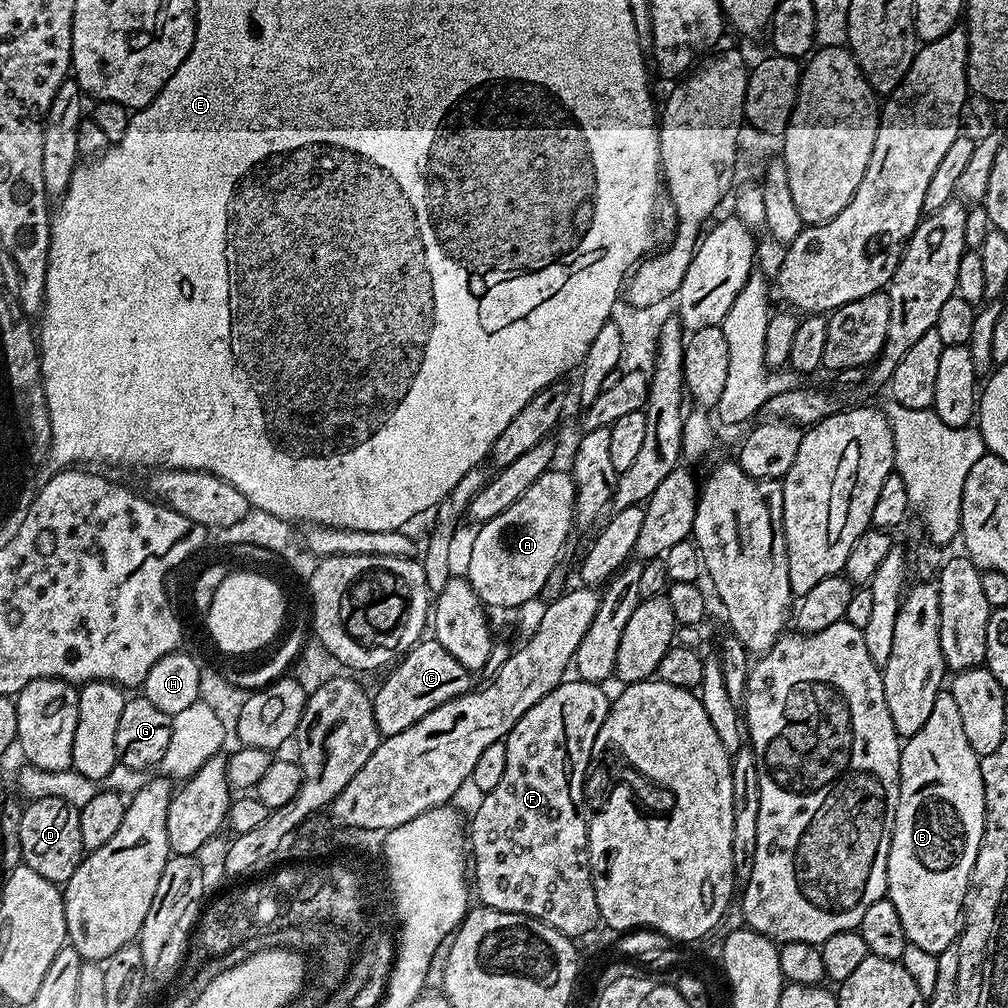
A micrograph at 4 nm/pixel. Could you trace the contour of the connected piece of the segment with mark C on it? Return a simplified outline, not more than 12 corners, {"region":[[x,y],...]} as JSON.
{"region":[[421,639],[372,696],[381,737],[402,734],[470,688],[470,673]]}

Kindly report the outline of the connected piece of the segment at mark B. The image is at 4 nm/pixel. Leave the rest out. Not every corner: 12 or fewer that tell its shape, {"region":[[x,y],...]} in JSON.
{"region":[[951,691],[900,750],[888,890],[909,944],[957,943],[984,837]]}

